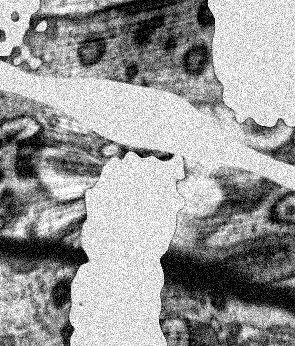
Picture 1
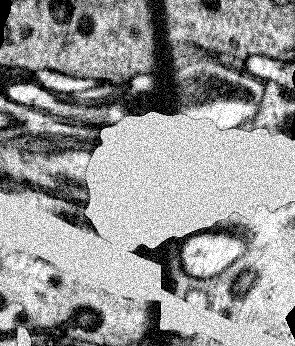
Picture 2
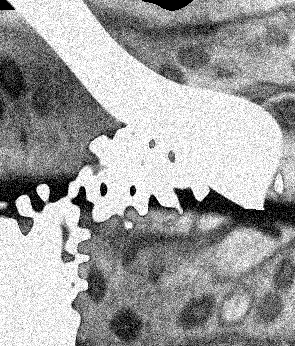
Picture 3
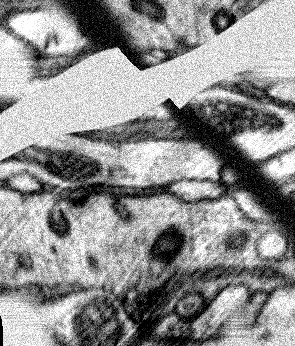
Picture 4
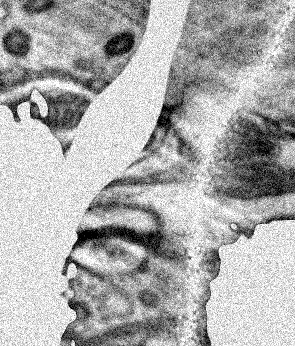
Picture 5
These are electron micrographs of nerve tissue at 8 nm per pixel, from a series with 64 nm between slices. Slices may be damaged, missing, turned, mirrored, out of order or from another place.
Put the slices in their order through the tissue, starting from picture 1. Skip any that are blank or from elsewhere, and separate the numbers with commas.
1, 2, 3, 4, 5

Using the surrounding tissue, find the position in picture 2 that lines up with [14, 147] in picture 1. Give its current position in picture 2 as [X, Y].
[268, 81]

